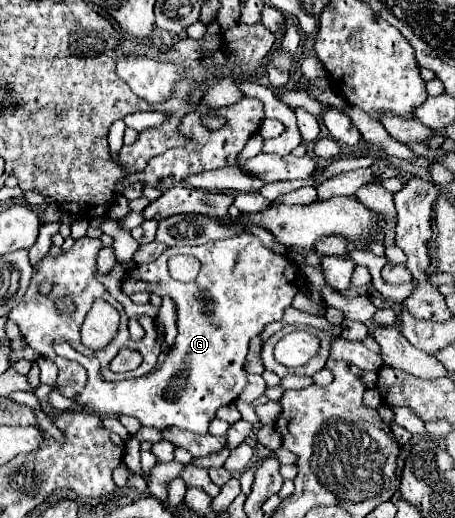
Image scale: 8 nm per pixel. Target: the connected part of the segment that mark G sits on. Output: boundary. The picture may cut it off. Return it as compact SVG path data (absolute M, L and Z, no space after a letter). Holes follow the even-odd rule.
M238 235L200 246L170 247L156 261L136 265L128 271L120 289L128 297L134 293L150 293L174 301L178 323L174 345L156 371L144 377L108 383L100 375L96 357L86 357L68 343L56 341L56 355L78 361L88 371L88 383L76 393L74 401L98 415L132 415L141 426L180 427L196 435L206 435L216 411L236 401L246 389L248 373L244 363L250 339L256 337L266 323L282 321L294 295L306 293L304 277L298 275L294 263L266 249L254 235ZM174 255L192 255L200 261L202 267L194 283L180 283L170 277L168 259Z

